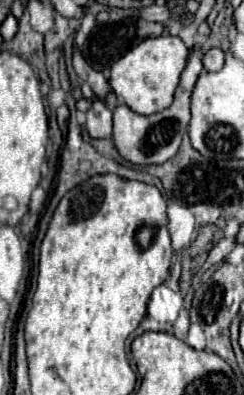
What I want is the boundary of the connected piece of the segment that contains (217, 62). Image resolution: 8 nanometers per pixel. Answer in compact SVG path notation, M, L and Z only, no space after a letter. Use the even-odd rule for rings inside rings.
M209 49L205 55L203 55L203 67L207 71L219 71L225 63L225 53L221 49Z

